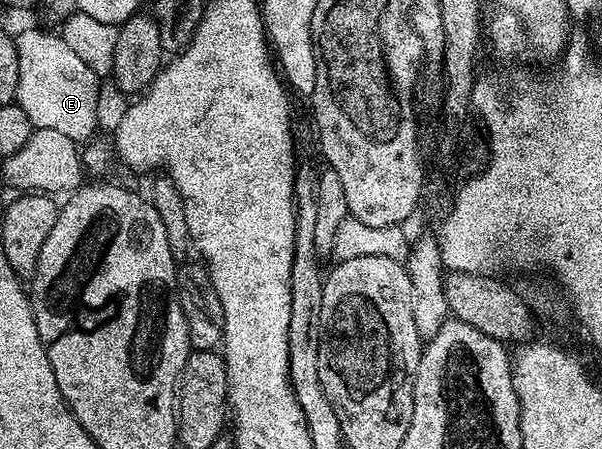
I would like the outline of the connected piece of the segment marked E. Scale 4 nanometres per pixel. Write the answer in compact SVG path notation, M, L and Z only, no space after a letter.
M22 30L16 34L16 41L20 64L16 104L28 112L28 120L34 127L59 131L77 144L89 143L98 126L99 76L57 33Z

